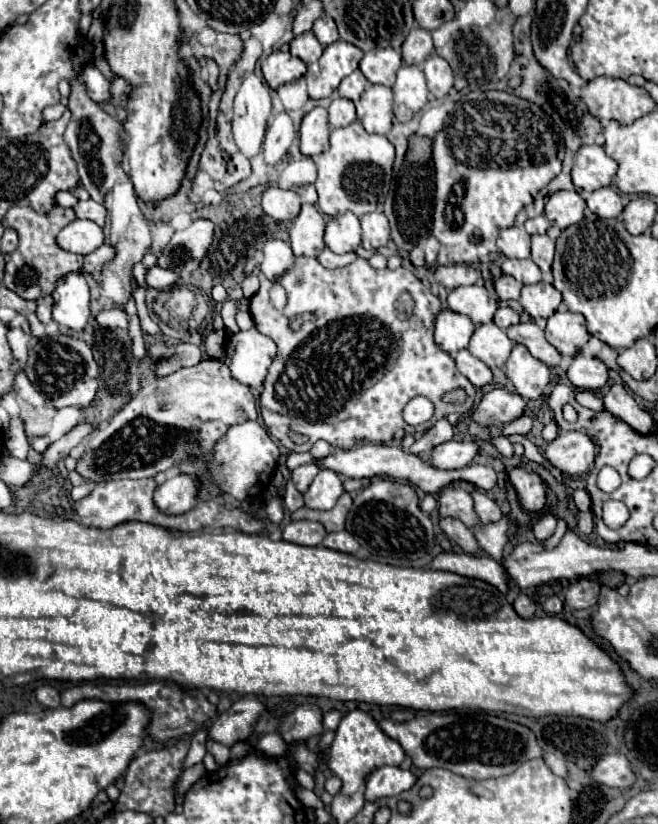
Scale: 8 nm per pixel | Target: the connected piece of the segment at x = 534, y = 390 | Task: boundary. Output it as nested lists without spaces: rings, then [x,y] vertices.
[[[515,345],[507,359],[507,377],[515,385],[515,391],[525,399],[537,399],[551,381],[551,371],[545,363],[535,359],[523,345]]]

